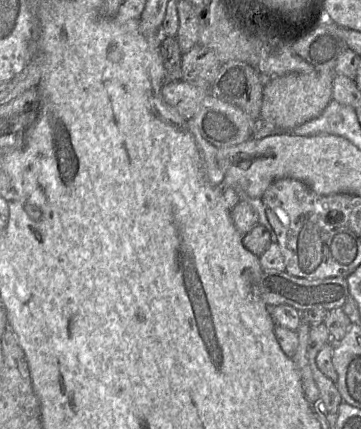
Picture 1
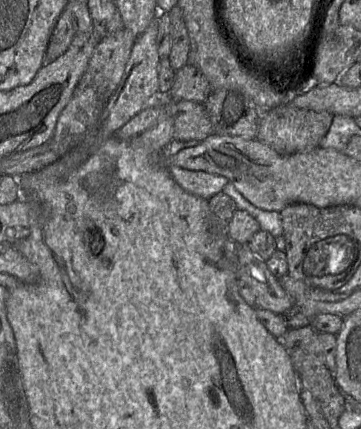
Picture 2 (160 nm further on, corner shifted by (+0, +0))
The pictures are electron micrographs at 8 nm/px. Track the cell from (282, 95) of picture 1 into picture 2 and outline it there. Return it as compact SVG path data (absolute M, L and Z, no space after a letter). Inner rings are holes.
M290 104L280 105L261 113L256 139L282 155L308 152L320 146L334 115L325 111L300 109Z

